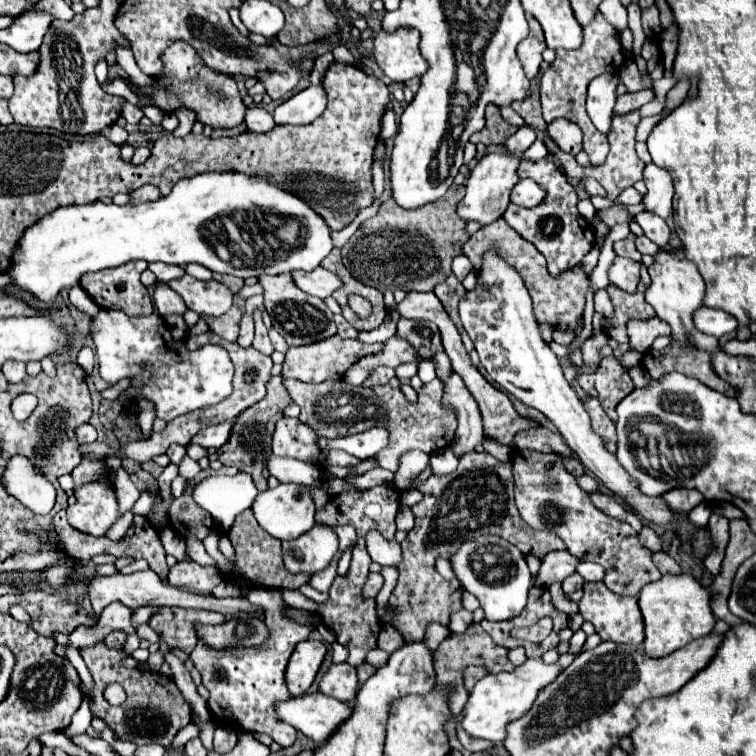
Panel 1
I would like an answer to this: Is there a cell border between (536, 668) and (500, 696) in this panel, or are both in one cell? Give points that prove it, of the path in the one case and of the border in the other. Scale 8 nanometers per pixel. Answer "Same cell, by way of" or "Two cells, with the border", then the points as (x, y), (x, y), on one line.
Same cell, by way of (523, 683)

